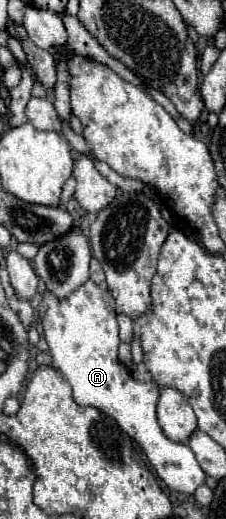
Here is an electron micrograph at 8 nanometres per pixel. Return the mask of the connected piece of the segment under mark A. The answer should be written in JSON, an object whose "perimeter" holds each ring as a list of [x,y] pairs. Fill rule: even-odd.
{"perimeter":[[[88,279],[68,299],[56,299],[50,291],[46,291],[40,301],[40,321],[54,361],[52,365],[70,383],[74,401],[78,405],[96,407],[114,417],[120,429],[142,445],[158,477],[170,489],[184,495],[194,495],[194,491],[204,485],[206,473],[200,469],[192,449],[186,443],[176,443],[162,433],[156,421],[156,403],[160,397],[158,383],[132,379],[128,369],[122,365],[118,357],[120,337],[116,309],[108,289]]]}

